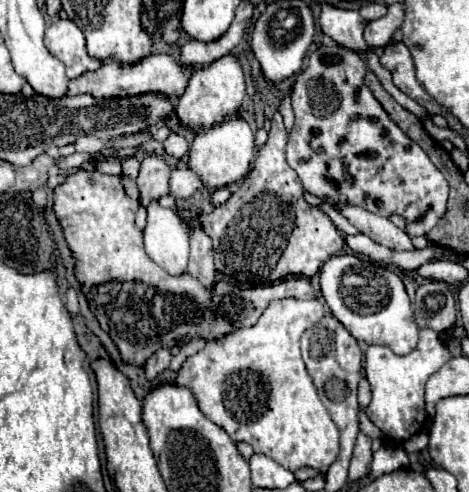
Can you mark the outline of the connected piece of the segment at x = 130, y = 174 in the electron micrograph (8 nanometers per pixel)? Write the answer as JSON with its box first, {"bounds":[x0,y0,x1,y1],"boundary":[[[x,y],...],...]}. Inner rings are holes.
{"bounds":[122,156,140,180],"boundary":[[[134,156],[122,160],[122,176],[130,178],[130,180],[136,180],[136,176],[138,176],[138,168],[140,168],[140,162],[138,162]]]}

